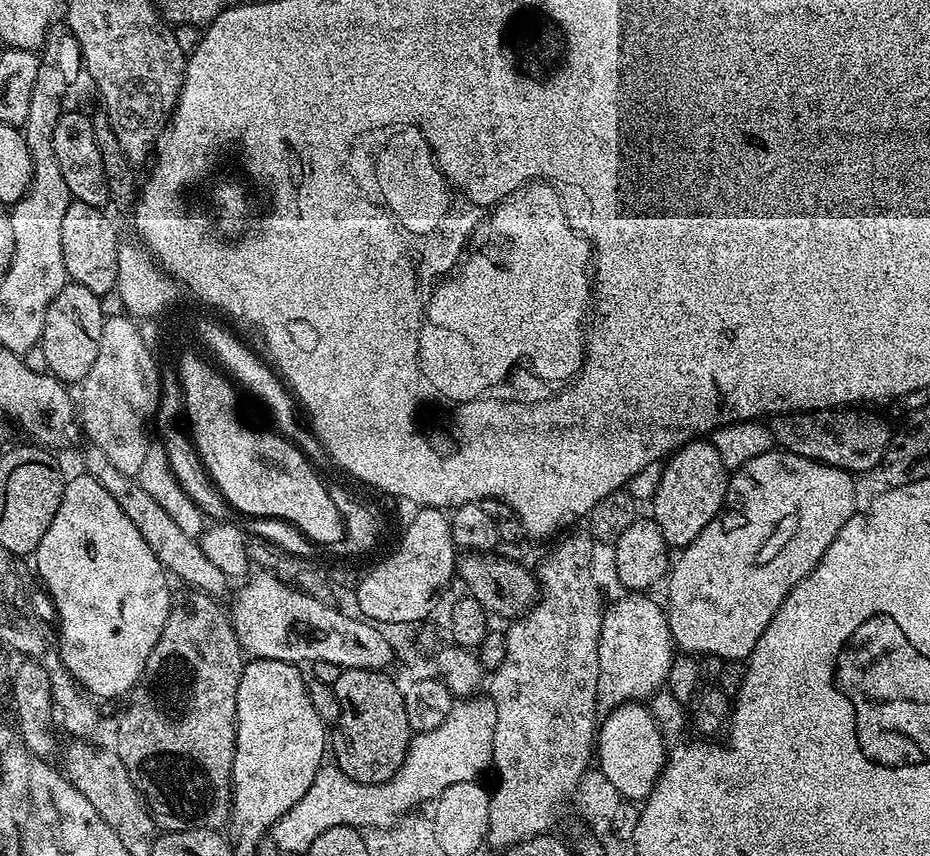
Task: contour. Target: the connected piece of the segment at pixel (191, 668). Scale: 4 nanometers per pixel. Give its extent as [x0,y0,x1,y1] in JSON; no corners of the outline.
[114,590,246,832]

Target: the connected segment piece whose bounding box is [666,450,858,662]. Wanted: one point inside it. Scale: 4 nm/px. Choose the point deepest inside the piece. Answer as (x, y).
(782, 512)

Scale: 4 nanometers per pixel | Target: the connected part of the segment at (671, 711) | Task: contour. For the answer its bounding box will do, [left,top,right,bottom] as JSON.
[616,670,724,764]

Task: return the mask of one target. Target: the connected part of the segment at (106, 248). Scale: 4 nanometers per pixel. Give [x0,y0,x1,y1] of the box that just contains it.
[62,201,120,296]

